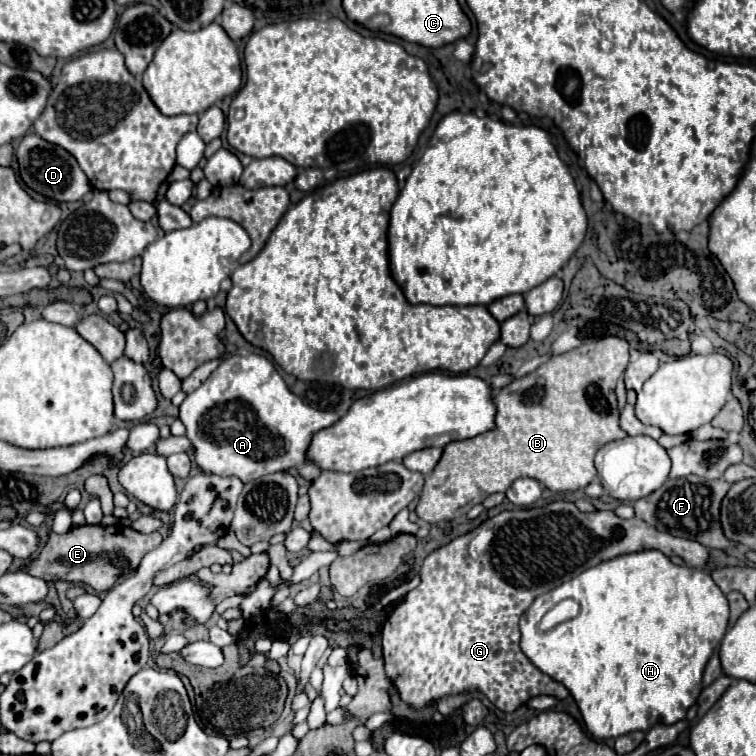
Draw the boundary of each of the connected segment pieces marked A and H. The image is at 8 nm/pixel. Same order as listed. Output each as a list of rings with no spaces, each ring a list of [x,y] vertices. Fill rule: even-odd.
[[[259,354],[247,356],[225,356],[219,368],[191,394],[187,394],[181,404],[179,420],[187,428],[187,438],[195,444],[195,462],[203,472],[217,476],[237,476],[243,482],[257,480],[259,476],[295,468],[305,480],[315,480],[321,474],[321,468],[307,460],[307,450],[315,432],[333,426],[339,420],[337,412],[315,410],[305,404],[299,396],[289,392],[287,384],[275,370],[275,366]]]
[[[647,550],[605,560],[535,598],[531,608],[521,616],[521,650],[541,672],[547,672],[569,688],[587,730],[595,738],[605,740],[637,730],[647,732],[657,724],[669,726],[683,720],[703,690],[701,676],[705,664],[725,636],[727,624],[727,598],[709,572],[677,566],[661,552]],[[565,598],[573,598],[581,604],[579,616],[549,632],[541,632],[541,616]]]

